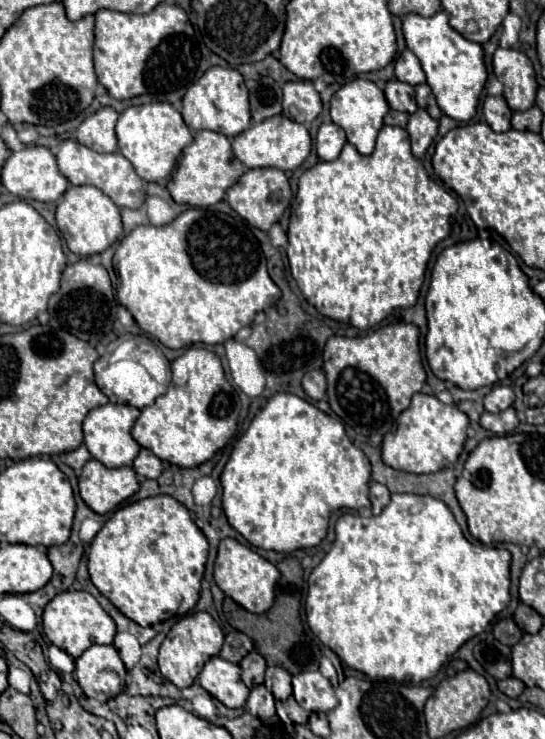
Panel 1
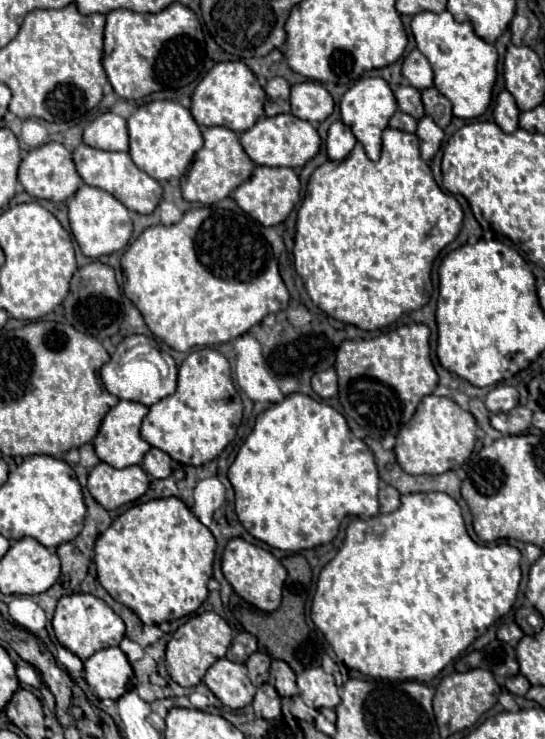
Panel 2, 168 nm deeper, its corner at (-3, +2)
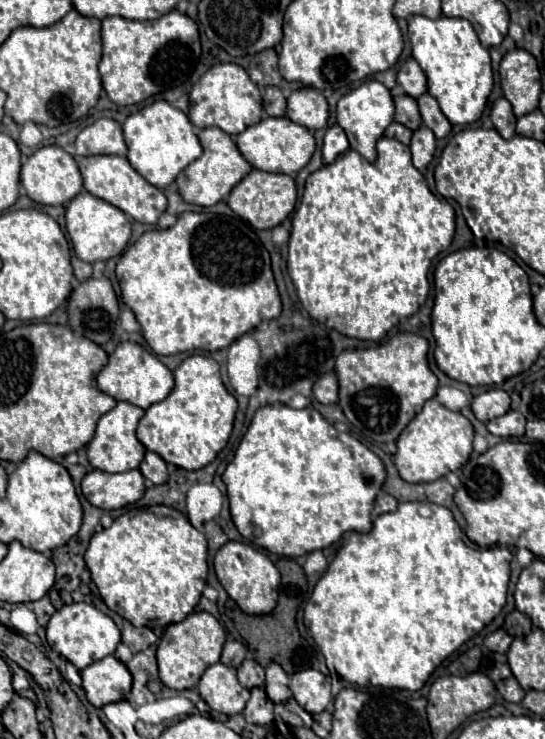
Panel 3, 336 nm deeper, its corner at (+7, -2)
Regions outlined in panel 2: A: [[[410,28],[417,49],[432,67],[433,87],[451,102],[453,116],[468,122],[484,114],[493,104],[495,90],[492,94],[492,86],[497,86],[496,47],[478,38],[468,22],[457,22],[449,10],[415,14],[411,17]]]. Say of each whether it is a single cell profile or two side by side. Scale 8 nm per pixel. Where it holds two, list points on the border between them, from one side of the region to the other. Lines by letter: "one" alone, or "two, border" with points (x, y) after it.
A: one

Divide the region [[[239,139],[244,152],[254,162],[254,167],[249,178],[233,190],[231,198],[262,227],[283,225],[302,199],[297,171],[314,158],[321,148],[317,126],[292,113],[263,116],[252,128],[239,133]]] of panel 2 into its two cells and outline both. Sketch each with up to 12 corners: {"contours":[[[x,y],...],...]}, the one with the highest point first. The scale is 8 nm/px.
{"contours":[[[292,113],[239,133],[254,165],[299,171],[317,155],[317,126]],[[254,165],[231,198],[262,227],[302,199],[293,168]]]}

